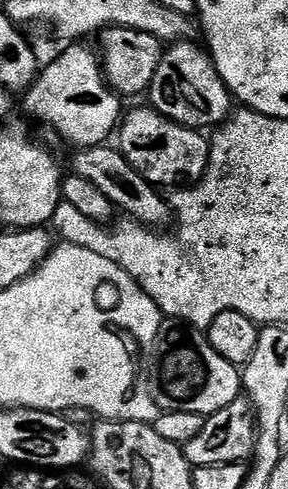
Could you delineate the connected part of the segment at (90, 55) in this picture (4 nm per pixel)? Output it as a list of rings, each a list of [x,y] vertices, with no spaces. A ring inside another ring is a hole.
[[[83,43],[68,44],[67,50],[60,55],[56,61],[51,61],[42,66],[39,76],[35,78],[30,89],[26,90],[23,105],[39,121],[44,121],[47,125],[52,125],[65,140],[71,145],[79,145],[80,150],[90,149],[96,145],[104,144],[107,136],[116,132],[121,121],[119,113],[120,94],[116,93],[107,84],[107,78],[103,75],[103,66],[94,48],[86,49]]]

